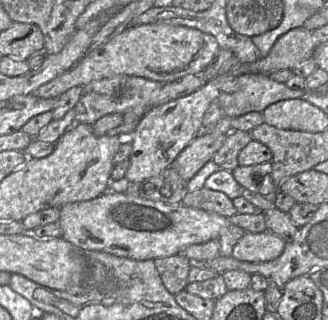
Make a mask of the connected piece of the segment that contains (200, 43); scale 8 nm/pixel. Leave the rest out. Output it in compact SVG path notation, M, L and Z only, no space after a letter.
M168 24L131 26L100 48L92 48L69 71L43 84L32 95L47 99L58 98L75 86L115 76L137 76L168 83L187 75L200 75L220 51L215 37L200 30Z

